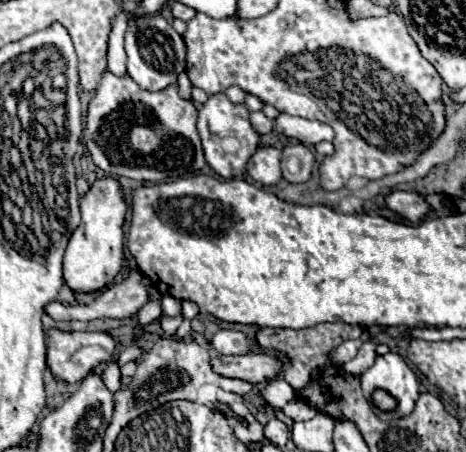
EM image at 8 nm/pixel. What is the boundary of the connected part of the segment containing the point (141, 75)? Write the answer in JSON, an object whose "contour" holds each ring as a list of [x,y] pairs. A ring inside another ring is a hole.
{"contour":[[[142,16],[128,24],[126,30],[126,52],[128,52],[128,76],[142,90],[164,90],[178,80],[178,74],[186,68],[186,46],[182,36],[160,16]]]}

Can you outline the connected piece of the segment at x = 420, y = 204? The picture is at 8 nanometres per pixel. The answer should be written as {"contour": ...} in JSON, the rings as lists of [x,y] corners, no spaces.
{"contour":[[[390,192],[386,196],[386,204],[390,210],[398,212],[400,216],[408,218],[414,224],[430,218],[432,212],[428,202],[418,192]]]}

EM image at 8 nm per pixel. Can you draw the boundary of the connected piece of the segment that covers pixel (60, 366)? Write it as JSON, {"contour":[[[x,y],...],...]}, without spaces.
{"contour":[[[50,328],[46,334],[46,366],[60,382],[74,384],[100,362],[110,362],[114,358],[114,348],[116,342],[104,332],[62,332],[58,328]]]}

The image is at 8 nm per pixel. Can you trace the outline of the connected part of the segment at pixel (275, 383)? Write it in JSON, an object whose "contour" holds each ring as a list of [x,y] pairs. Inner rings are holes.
{"contour":[[[278,378],[278,380],[272,380],[266,388],[262,388],[260,396],[274,408],[284,408],[290,400],[296,400],[298,398],[298,390],[294,390],[286,380]]]}

